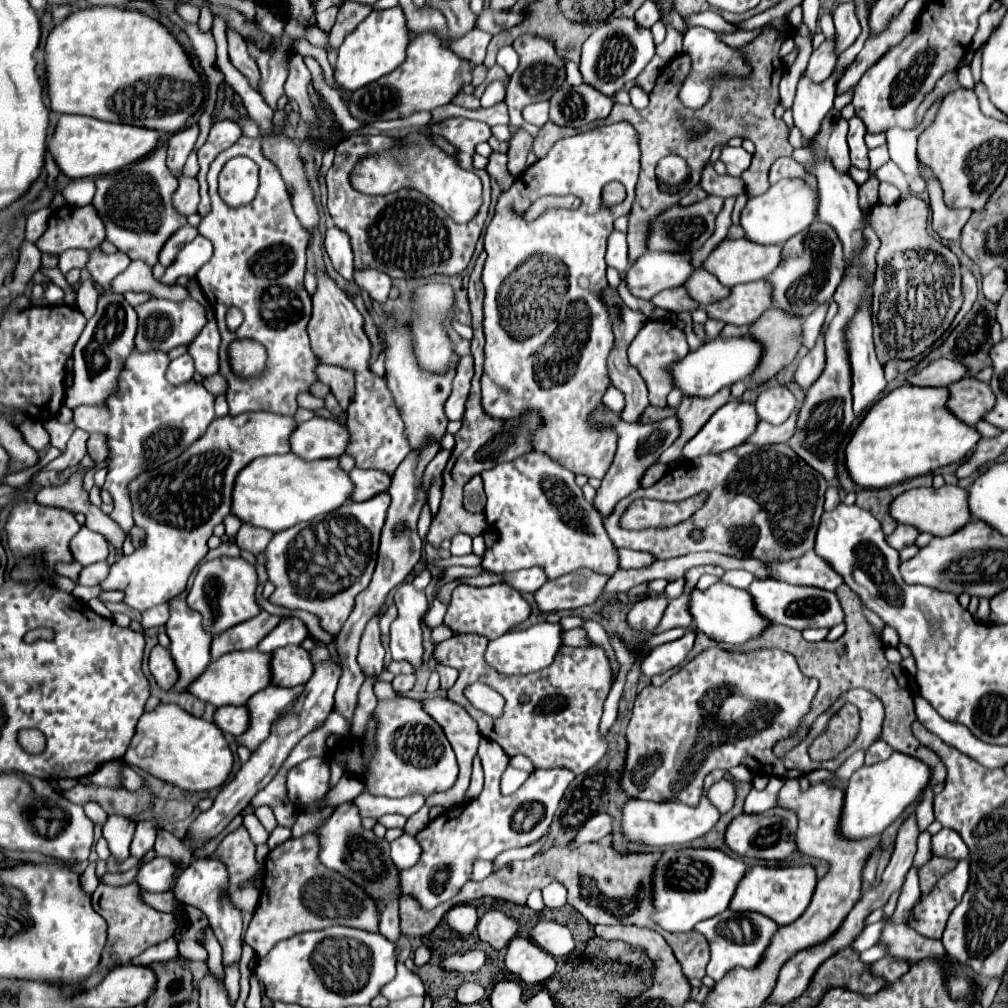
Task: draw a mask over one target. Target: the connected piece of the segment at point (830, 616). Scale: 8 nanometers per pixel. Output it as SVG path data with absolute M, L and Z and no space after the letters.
M755 578L749 586L749 592L753 594L757 602L757 610L765 618L773 620L773 624L783 624L795 630L805 630L805 628L833 628L845 620L845 612L841 608L837 594L829 590L801 588L801 586L793 586L787 582Z

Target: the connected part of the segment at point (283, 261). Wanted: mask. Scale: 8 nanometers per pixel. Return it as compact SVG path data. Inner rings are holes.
M241 136L231 148L221 152L207 172L207 182L211 212L199 224L199 234L213 242L215 254L197 272L197 282L215 310L221 332L221 374L229 382L229 414L237 416L249 410L269 410L293 416L297 410L295 396L307 392L307 388L317 380L313 370L319 364L309 348L307 324L311 318L311 298L303 286L309 232L301 228L281 174L271 160L261 156L261 144L257 144L257 140ZM235 156L247 156L259 166L257 196L249 206L241 208L227 206L217 192L217 176L229 158ZM231 306L239 308L245 318L237 332L229 332L225 324L225 314ZM243 338L257 340L267 350L265 372L259 378L239 378L231 368L229 346L233 340Z

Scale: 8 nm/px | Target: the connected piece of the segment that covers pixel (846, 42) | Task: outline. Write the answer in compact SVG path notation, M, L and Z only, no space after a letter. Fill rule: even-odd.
M847 2L847 4L839 4L835 10L833 10L833 22L835 22L835 34L837 34L837 42L835 44L835 52L841 54L845 48L849 48L855 38L859 36L861 32L861 26L859 26L859 20L855 16L855 4L853 2Z

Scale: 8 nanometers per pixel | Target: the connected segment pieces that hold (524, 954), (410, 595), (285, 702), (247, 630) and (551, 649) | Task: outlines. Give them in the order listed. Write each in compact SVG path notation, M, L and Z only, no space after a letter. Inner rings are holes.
M513 938L507 946L505 968L525 984L541 984L555 974L555 958L529 938Z
M401 584L395 590L395 606L399 618L391 624L391 654L393 660L409 660L415 670L423 666L423 632L421 618L427 612L425 592L413 588L413 584Z
M271 684L269 688L257 692L249 702L245 704L251 714L249 730L241 736L237 736L237 742L247 746L249 750L255 750L257 744L261 744L269 736L269 726L273 724L279 714L283 714L304 690L304 685L283 688Z
M261 612L261 616L255 616L247 620L245 624L237 624L217 636L211 644L211 662L221 658L227 652L233 650L251 650L257 648L257 644L281 622L281 616L271 616L267 612Z
M539 622L527 630L517 630L517 632L507 632L505 636L499 636L497 640L491 640L487 650L485 650L485 662L507 676L517 676L517 674L531 674L537 670L547 668L559 646L561 646L561 628L559 624L549 624L549 622Z

